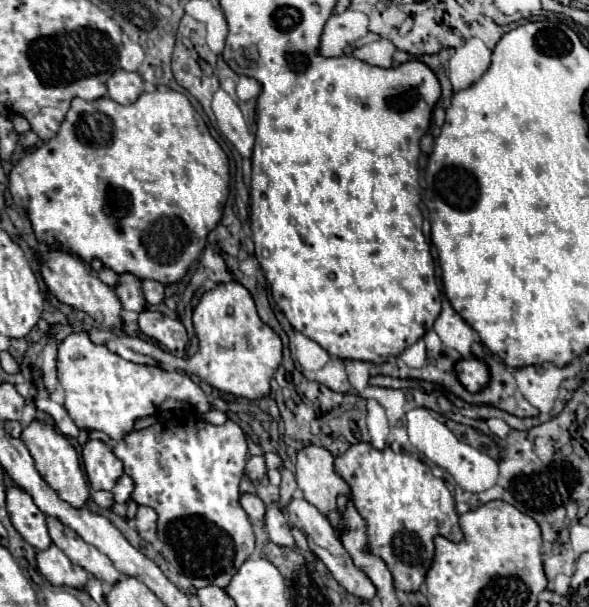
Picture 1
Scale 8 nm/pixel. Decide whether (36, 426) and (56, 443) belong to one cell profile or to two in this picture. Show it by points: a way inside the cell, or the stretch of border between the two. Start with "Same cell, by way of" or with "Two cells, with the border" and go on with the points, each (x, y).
Same cell, by way of (45, 434)

